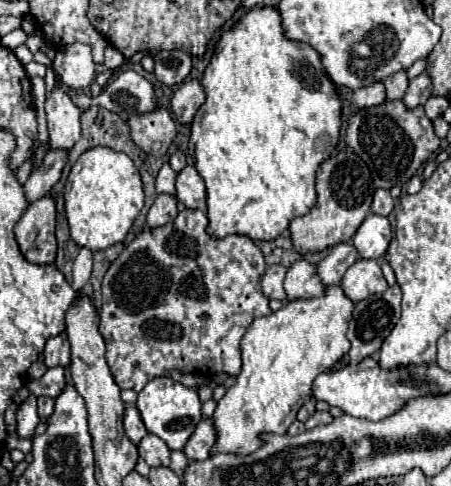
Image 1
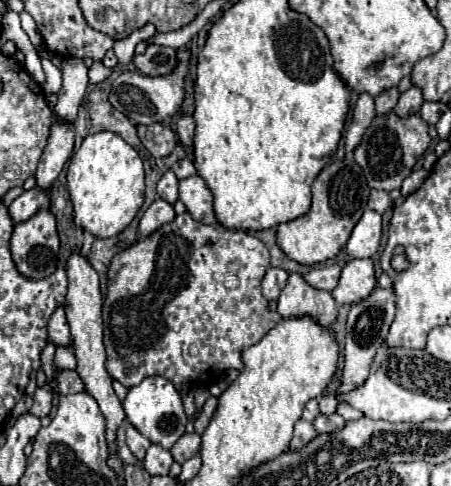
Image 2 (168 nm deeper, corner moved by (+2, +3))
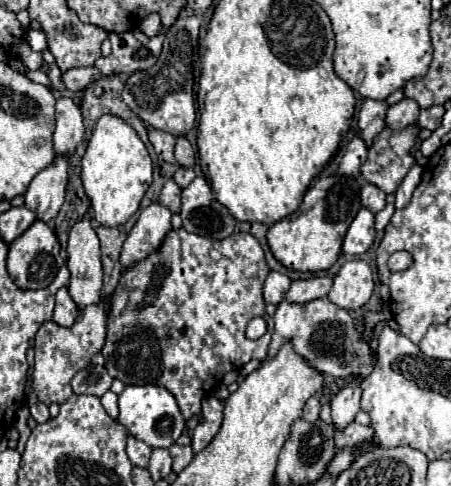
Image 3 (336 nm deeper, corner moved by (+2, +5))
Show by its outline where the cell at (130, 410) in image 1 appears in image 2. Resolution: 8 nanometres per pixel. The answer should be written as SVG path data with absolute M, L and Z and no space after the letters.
M127 424L127 446L129 446L129 450L133 452L133 456L137 460L143 460L147 448L151 446L151 442L143 434L139 434L137 430L133 430L133 426Z

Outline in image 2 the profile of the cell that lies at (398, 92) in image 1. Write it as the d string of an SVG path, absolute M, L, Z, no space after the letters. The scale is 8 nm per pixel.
M391 88L391 90L385 90L383 94L379 94L375 98L375 114L381 116L381 114L389 114L395 104L397 104L397 98L399 98L399 90L397 88Z

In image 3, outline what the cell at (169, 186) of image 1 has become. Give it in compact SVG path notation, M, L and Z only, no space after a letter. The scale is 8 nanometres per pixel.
M169 178L159 194L159 202L167 206L171 212L179 212L181 208L181 188L175 184L173 178Z

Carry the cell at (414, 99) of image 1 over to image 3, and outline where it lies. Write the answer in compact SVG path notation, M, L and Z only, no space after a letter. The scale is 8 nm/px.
M403 98L401 102L393 104L387 112L387 120L385 124L393 130L401 130L409 124L415 124L417 122L417 116L419 116L419 104L413 100L413 98Z

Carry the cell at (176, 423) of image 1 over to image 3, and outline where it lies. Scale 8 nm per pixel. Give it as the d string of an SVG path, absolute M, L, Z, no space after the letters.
M157 384L127 386L119 394L119 422L131 436L147 442L151 448L169 448L185 428L185 418L181 416L173 394Z

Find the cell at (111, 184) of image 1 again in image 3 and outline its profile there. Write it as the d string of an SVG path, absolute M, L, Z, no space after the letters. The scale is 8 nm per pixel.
M103 116L87 142L85 154L81 158L81 182L89 198L93 218L101 226L121 226L139 208L143 194L153 180L153 166L149 152L141 138L133 132L129 124L115 116Z

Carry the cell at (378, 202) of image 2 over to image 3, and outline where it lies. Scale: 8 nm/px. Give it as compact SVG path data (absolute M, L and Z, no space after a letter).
M367 184L363 190L361 190L361 204L365 208L369 208L371 212L379 212L385 208L385 192L381 192L377 186L373 184Z

